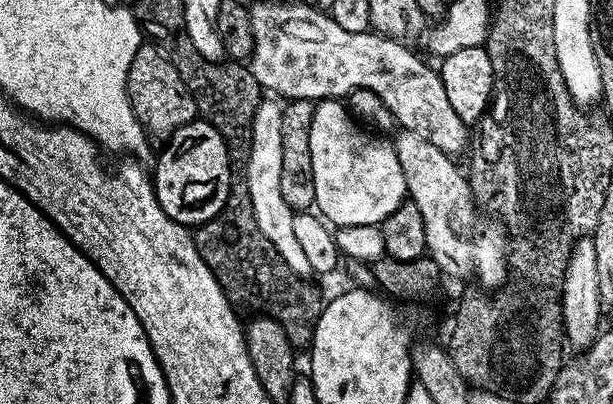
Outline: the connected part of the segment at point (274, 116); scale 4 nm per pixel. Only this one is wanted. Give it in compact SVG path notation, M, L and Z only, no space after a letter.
M264 98L257 106L257 114L253 118L253 150L249 154L249 162L245 165L247 184L245 190L253 202L253 214L257 218L257 226L261 226L261 234L273 242L277 254L297 275L304 278L312 275L309 262L305 258L305 250L297 243L293 234L293 218L289 202L281 198L281 114L283 104L275 98Z

